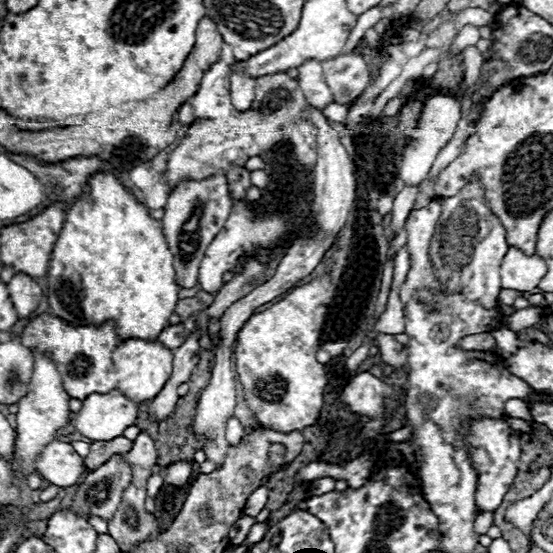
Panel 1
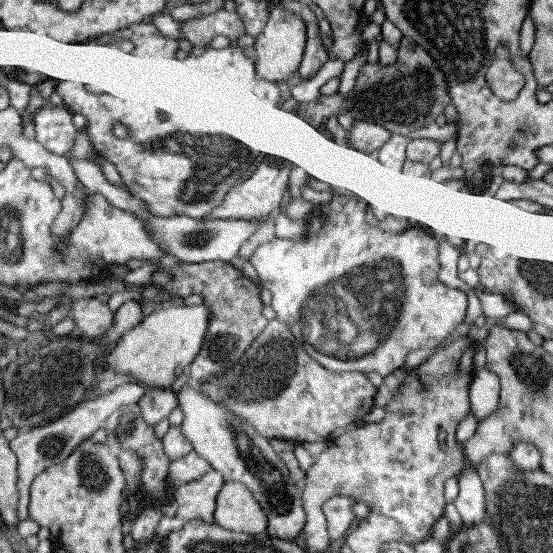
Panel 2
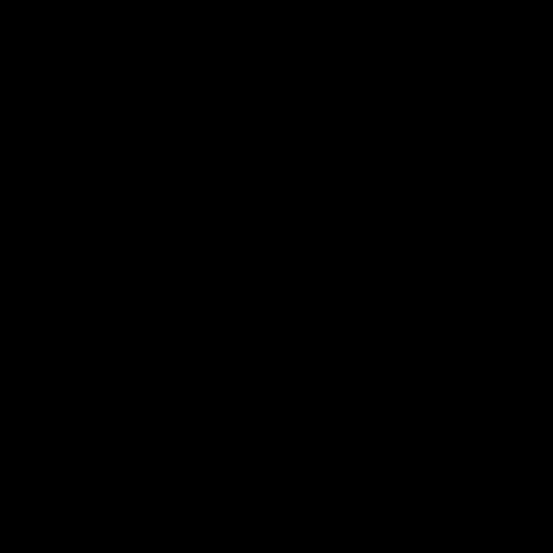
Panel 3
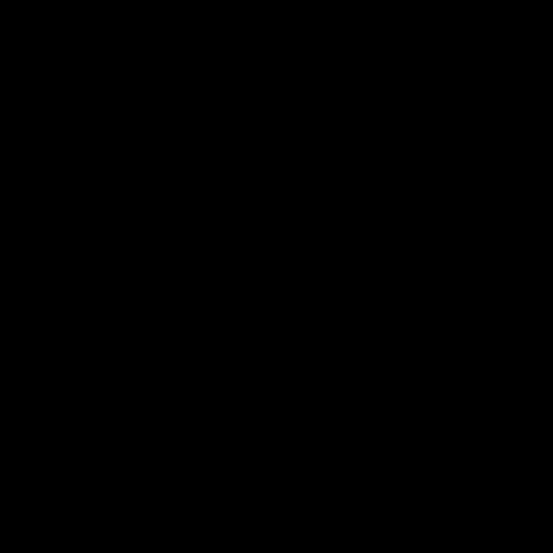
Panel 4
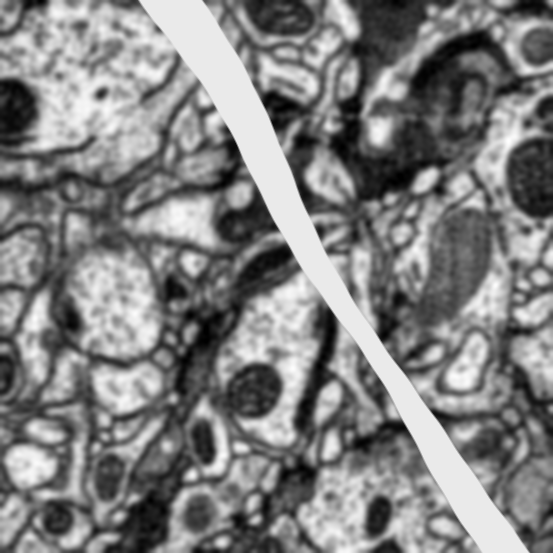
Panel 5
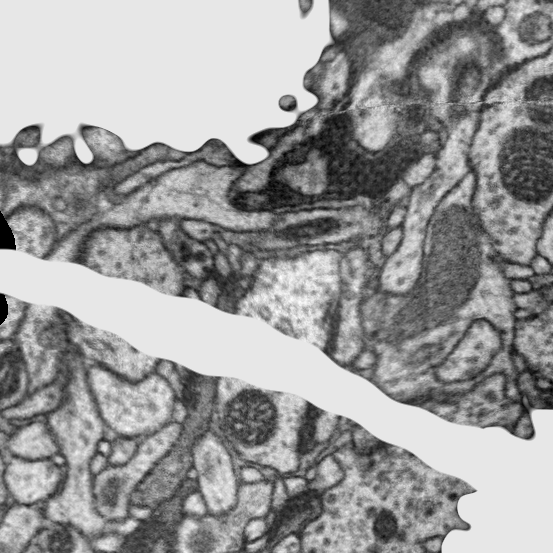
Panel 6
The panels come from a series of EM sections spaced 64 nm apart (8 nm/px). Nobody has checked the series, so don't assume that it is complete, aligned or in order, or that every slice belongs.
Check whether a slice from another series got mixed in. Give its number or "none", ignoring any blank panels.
2

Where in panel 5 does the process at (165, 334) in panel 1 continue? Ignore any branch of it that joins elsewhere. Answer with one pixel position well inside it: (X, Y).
(163, 355)

